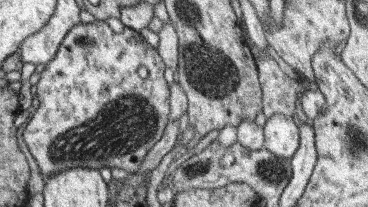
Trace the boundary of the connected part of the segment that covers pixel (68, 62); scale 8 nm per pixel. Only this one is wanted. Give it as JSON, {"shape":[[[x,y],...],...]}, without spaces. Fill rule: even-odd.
{"shape":[[[98,19],[92,23],[80,23],[70,28],[70,31],[59,45],[54,60],[51,60],[41,72],[41,78],[36,85],[36,95],[39,97],[40,105],[23,131],[24,141],[28,145],[30,153],[36,159],[44,181],[50,174],[56,174],[59,171],[69,170],[70,168],[92,168],[99,170],[101,167],[119,167],[129,173],[139,171],[144,158],[160,141],[166,124],[169,122],[169,84],[164,78],[166,67],[164,67],[162,60],[157,49],[148,44],[140,32],[134,31],[129,27],[125,27],[121,33],[116,33],[108,26],[106,21]]]}

